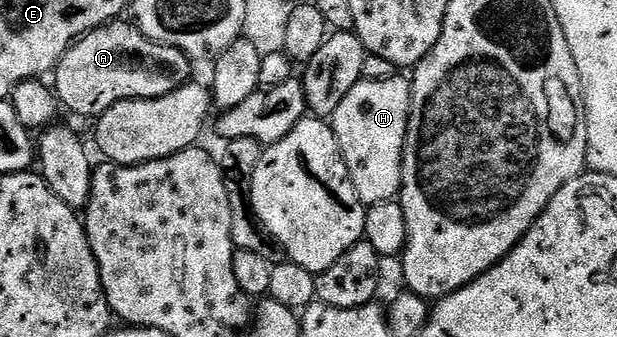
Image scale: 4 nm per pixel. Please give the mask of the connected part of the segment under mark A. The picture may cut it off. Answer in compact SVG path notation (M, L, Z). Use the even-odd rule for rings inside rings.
M114 21L88 31L57 62L55 94L60 106L77 115L99 117L124 99L163 97L190 82L191 60L179 49L148 39L132 22Z

